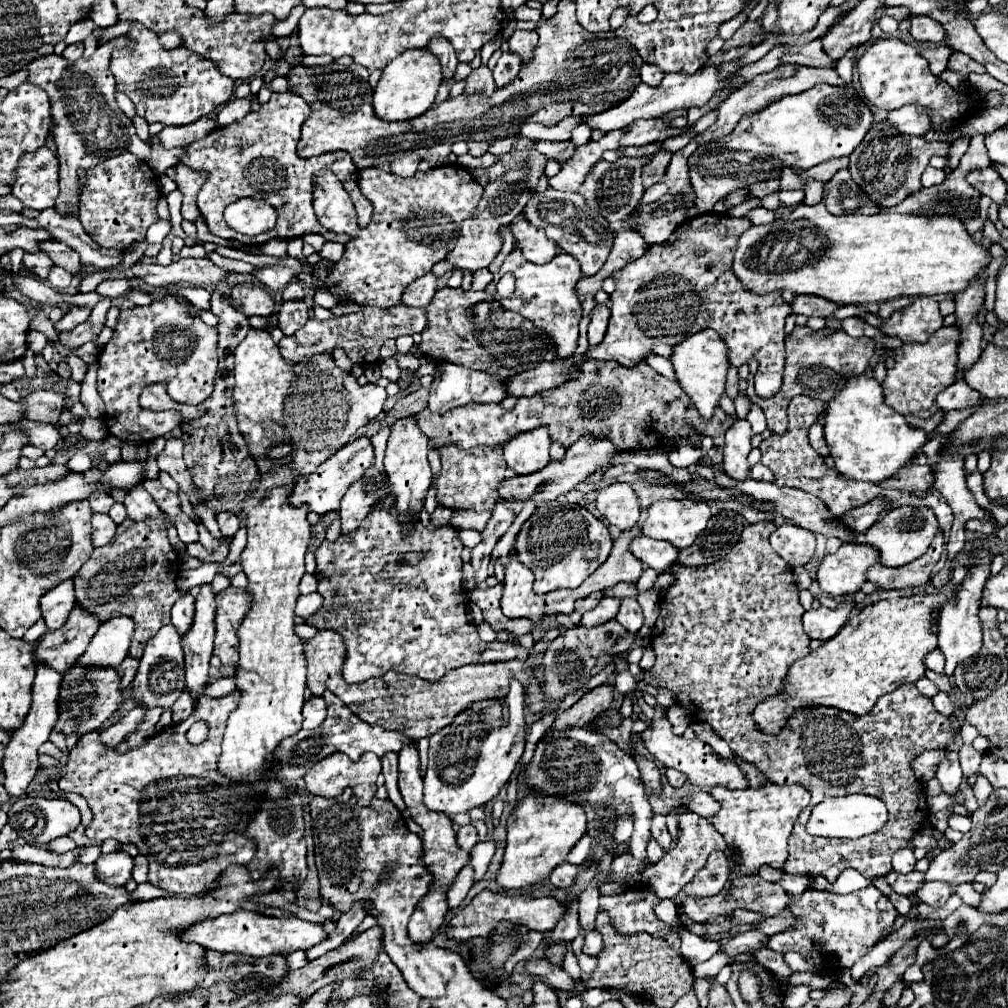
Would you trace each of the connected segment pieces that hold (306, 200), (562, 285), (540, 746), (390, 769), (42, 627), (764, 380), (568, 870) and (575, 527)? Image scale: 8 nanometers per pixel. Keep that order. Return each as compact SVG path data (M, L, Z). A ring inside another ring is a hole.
M273 93L269 103L265 103L257 113L249 113L245 119L229 125L229 127L219 127L215 129L213 133L209 133L205 139L201 141L195 141L191 143L189 147L185 149L163 149L159 145L159 141L155 141L153 137L153 143L151 143L151 156L148 166L159 174L164 174L169 167L175 167L177 161L183 161L187 167L195 169L195 171L201 171L201 173L207 173L207 181L203 183L201 191L197 193L197 207L201 211L201 217L205 219L209 231L221 239L235 239L243 245L263 245L265 241L273 239L273 237L281 237L281 239L293 239L293 237L301 237L305 233L319 233L323 235L327 241L337 241L337 243L347 243L349 241L349 235L339 235L339 233L331 233L327 229L321 227L321 223L317 221L317 217L313 217L313 205L311 205L311 187L313 187L313 177L317 175L319 169L331 169L339 181L343 183L345 191L349 193L355 209L357 209L357 219L359 219L359 227L365 227L369 221L371 221L371 203L363 197L359 185L357 185L357 167L353 165L351 157L343 151L335 151L335 153L327 153L327 155L319 155L319 157L311 157L311 159L301 159L297 157L297 141L299 141L299 135L301 135L301 125L303 121L309 117L309 105L303 101L303 97L299 95L293 95L293 93ZM241 197L253 197L253 199L263 199L267 203L271 203L273 207L277 207L277 225L267 231L267 233L261 233L257 237L247 237L247 235L241 235L241 233L235 233L233 229L229 229L229 225L225 223L223 219L223 209L225 205L241 199Z
M511 251L511 255L505 259L503 267L494 274L493 281L489 283L487 291L496 296L496 284L506 273L513 273L517 279L517 287L511 299L503 299L501 305L503 309L519 311L523 317L533 321L539 329L543 329L557 345L557 357L567 357L575 351L577 347L577 337L579 337L579 321L581 321L581 303L577 299L575 283L581 279L579 263L567 255L555 255L549 263L545 265L533 265L525 261L517 251Z
M583 727L549 731L537 743L535 755L525 771L525 783L535 791L555 795L579 805L607 805L613 807L613 811L617 811L619 815L631 811L635 823L635 831L631 837L631 855L635 859L645 857L645 845L651 837L649 825L653 811L639 777L639 767L635 765L635 759L631 755L621 751L605 735Z
M387 753L387 757L383 757L383 775L385 775L385 787L389 793L389 799L403 813L405 803L403 803L403 797L397 789L397 755L395 753Z
M39 619L24 635L23 640L26 642L34 642L45 633L47 627L43 619Z
M705 213L697 215L691 221L679 225L675 233L669 237L663 245L653 245L647 249L643 257L637 261L625 265L623 269L613 273L615 279L615 291L611 295L611 319L605 339L591 347L587 351L587 359L599 359L599 361L617 361L625 367L635 367L643 361L647 353L651 353L651 345L655 343L667 343L677 345L685 337L701 331L701 329L715 329L719 337L727 345L727 359L733 367L739 367L747 363L751 357L759 361L759 369L755 373L755 391L759 397L767 399L779 393L783 369L785 369L785 319L791 313L791 307L779 297L779 291L769 295L755 295L751 291L745 291L735 279L731 271L733 251L739 241L739 237L751 227L751 223L741 217L729 217L729 215L717 215L717 213Z
M563 863L559 865L551 875L551 883L557 887L557 889L569 889L575 879L577 879L577 873L579 873L579 867L577 865L571 865L571 863Z
M539 503L535 513L523 523L517 539L515 553L519 561L535 573L535 593L545 595L557 589L575 589L587 575L591 575L611 553L613 539L607 525L601 523L583 507L561 507L553 503Z

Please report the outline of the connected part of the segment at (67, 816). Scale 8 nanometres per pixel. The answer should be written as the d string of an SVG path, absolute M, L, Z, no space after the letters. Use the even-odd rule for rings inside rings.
M25 797L7 815L11 827L33 845L47 845L57 837L69 835L81 823L79 809L63 799Z

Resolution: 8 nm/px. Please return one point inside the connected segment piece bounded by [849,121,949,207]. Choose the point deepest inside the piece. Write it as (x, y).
(887, 166)

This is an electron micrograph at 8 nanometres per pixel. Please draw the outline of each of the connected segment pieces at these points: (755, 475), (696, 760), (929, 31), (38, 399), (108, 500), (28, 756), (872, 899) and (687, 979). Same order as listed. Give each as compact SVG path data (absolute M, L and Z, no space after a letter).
M763 463L753 465L753 467L751 467L749 477L751 477L751 479L755 479L755 481L769 481L769 483L773 483L773 481L775 481L775 475L773 475L773 473L763 465Z
M659 705L655 707L655 717L653 717L653 727L645 729L641 733L641 739L643 739L643 745L647 747L647 751L663 765L663 767L673 767L681 773L687 775L687 779L697 785L697 787L715 787L715 785L725 785L727 789L747 789L749 787L749 781L747 777L741 773L741 769L737 767L735 759L721 759L719 755L713 753L713 749L699 741L699 739L693 739L693 741L687 741L683 737L677 737L673 735L671 731L671 723L667 721L667 711Z
M915 15L911 19L911 37L919 43L927 43L927 45L937 45L945 39L945 27L937 21L933 21L931 17L925 15Z
M33 391L25 399L27 419L41 423L59 423L59 413L67 407L67 395L57 391Z
M91 493L89 503L91 503L93 513L109 513L111 505L115 503L115 499L109 493Z
M37 665L37 675L33 681L33 705L31 711L25 719L23 729L13 731L11 741L7 743L1 767L5 771L5 789L11 797L19 797L25 793L27 785L33 781L37 769L39 769L39 759L37 759L37 747L49 739L51 729L55 727L55 721L59 719L59 685L63 681L63 675L49 669L47 665Z
M873 885L849 895L807 889L797 903L789 903L789 909L797 917L797 927L769 937L767 947L777 953L797 951L803 955L809 955L813 951L833 951L825 957L825 961L837 963L835 969L851 967L859 957L869 953L877 937L885 931L891 931L893 921L897 917L897 911L891 901Z
M597 913L597 931L603 935L605 947L599 955L599 965L583 977L587 987L599 989L623 989L635 995L645 995L657 1007L673 1007L693 985L693 973L689 963L673 951L665 939L655 939L647 933L623 937L615 933L607 913Z

